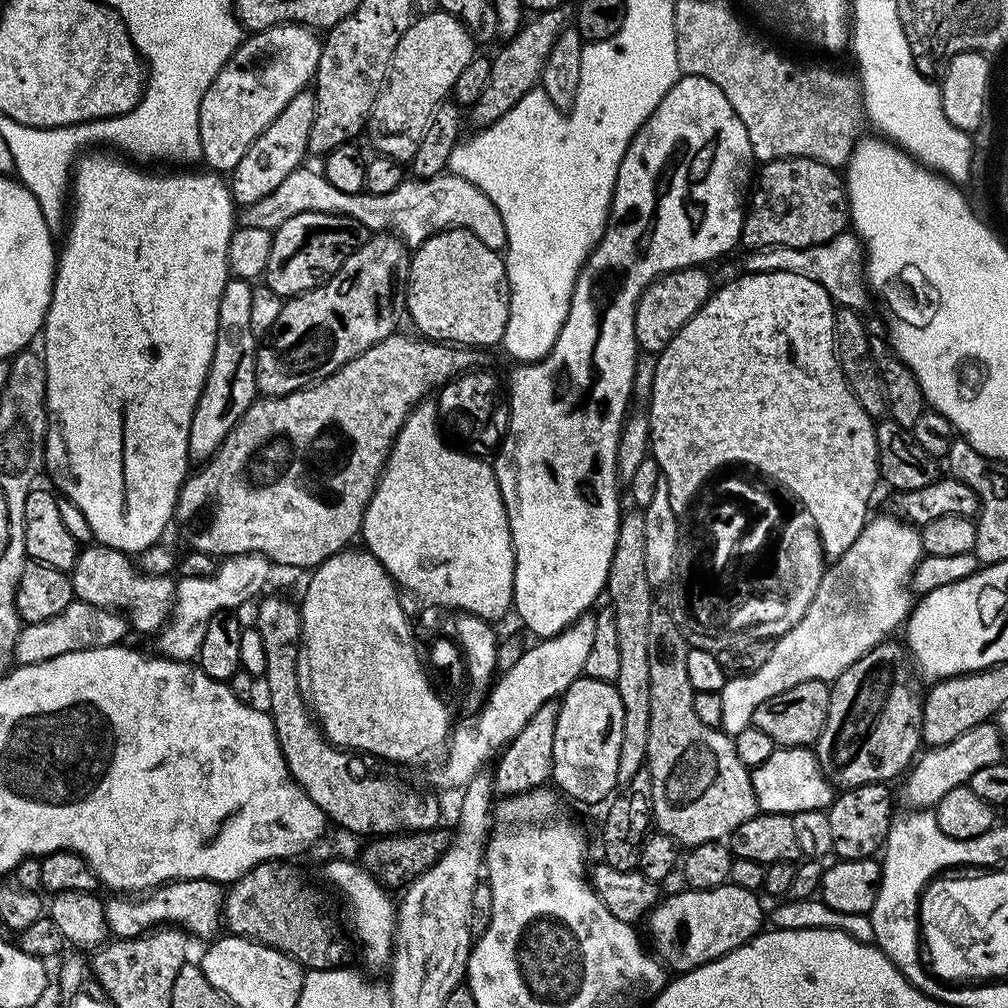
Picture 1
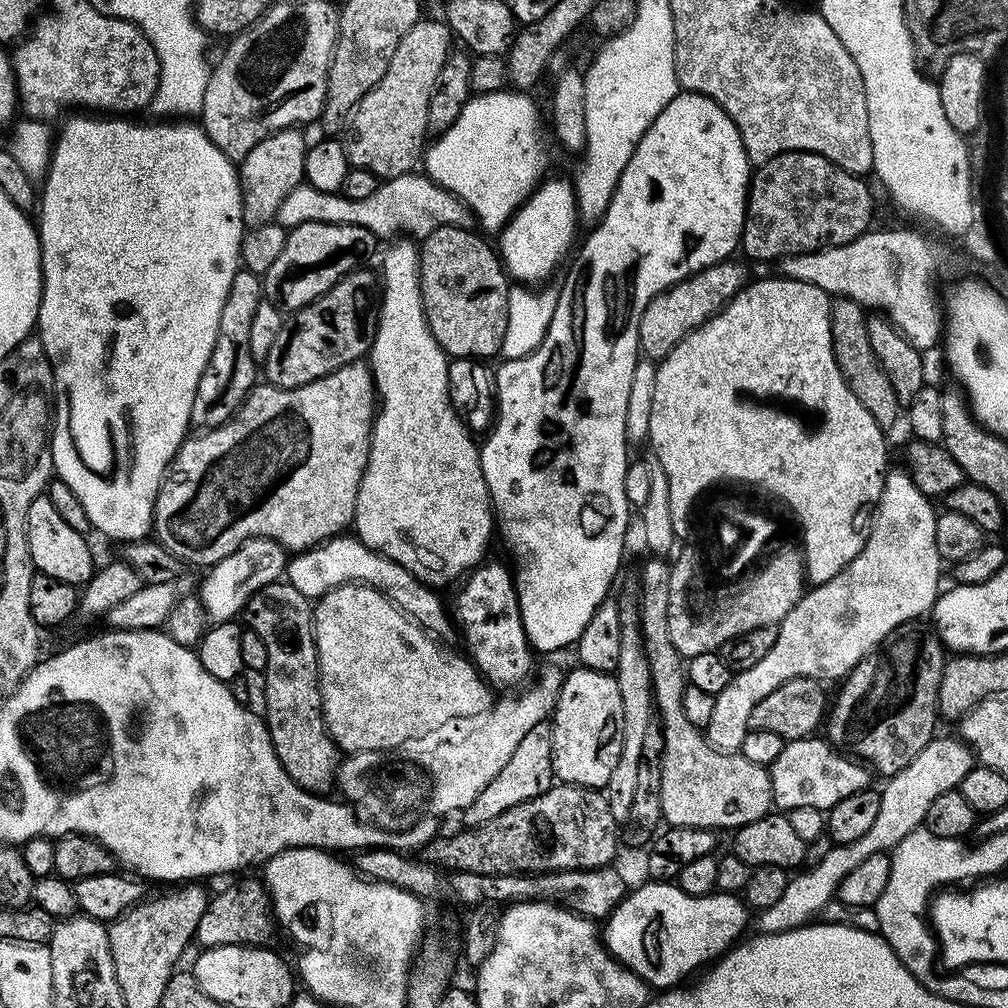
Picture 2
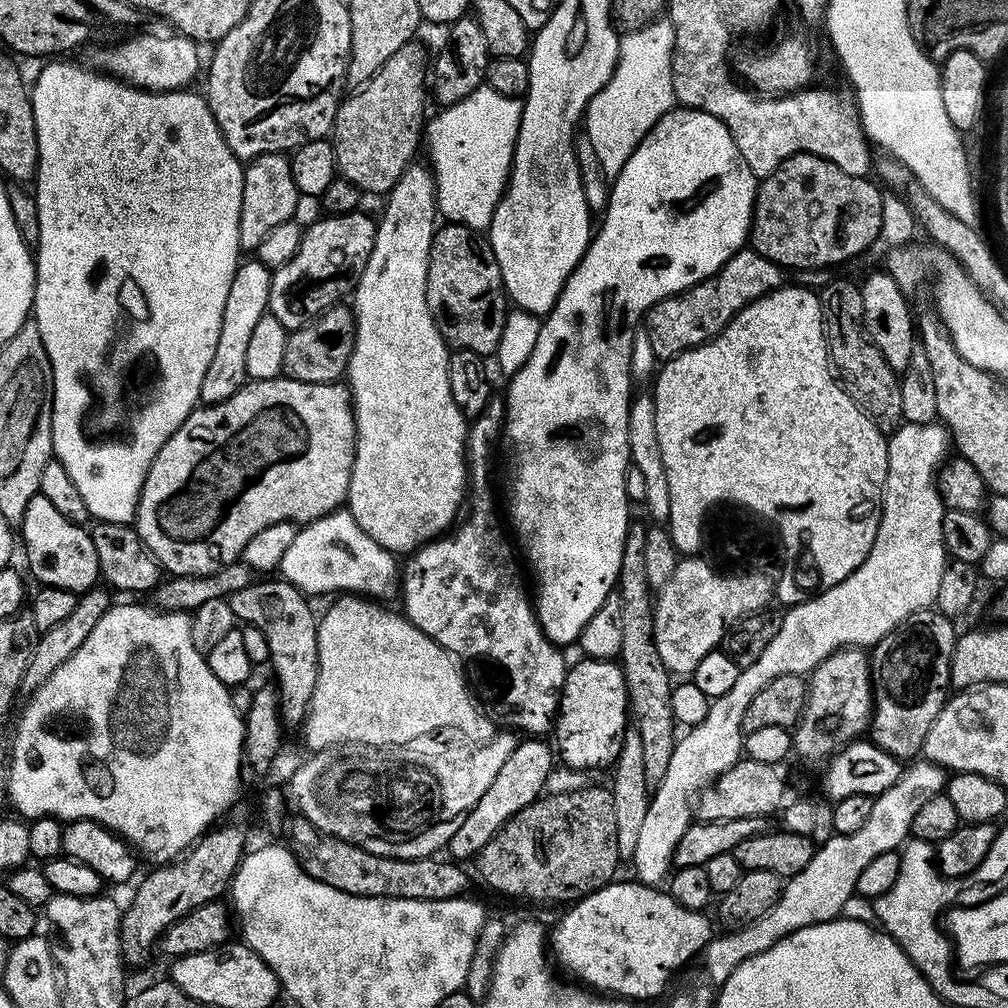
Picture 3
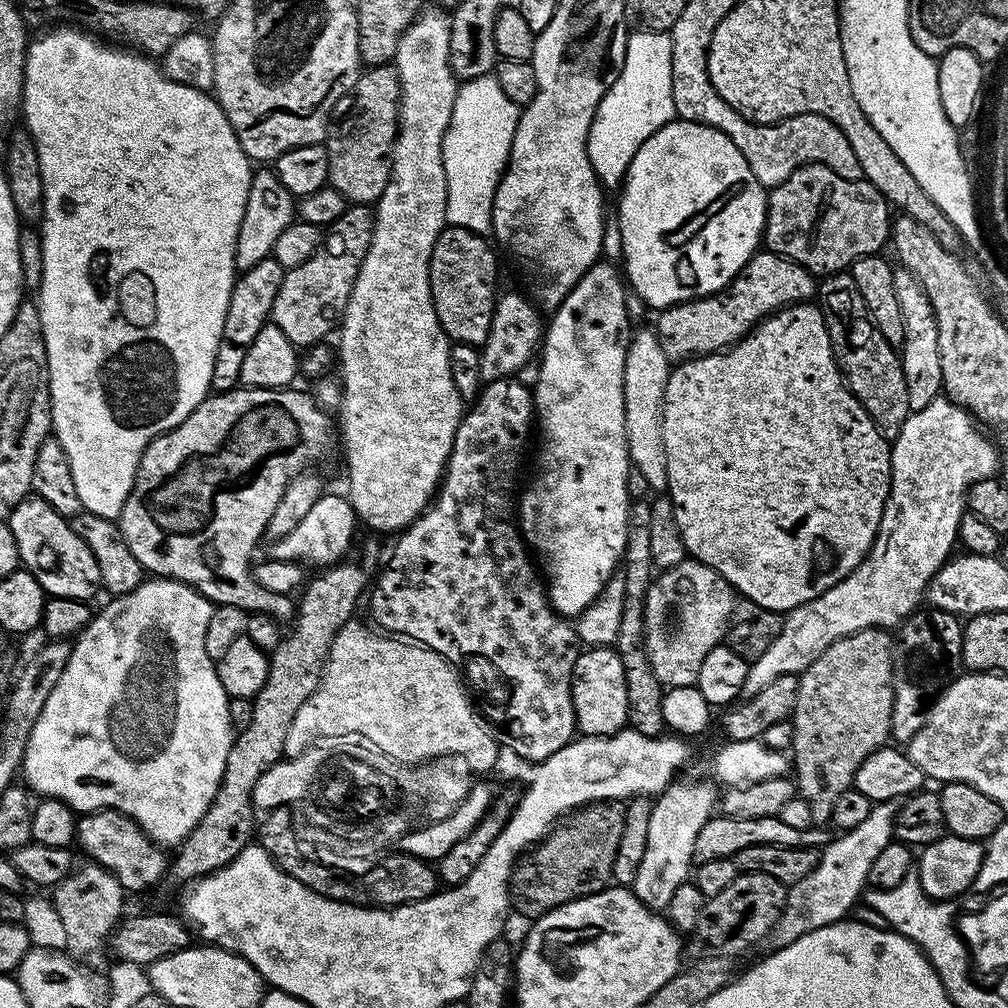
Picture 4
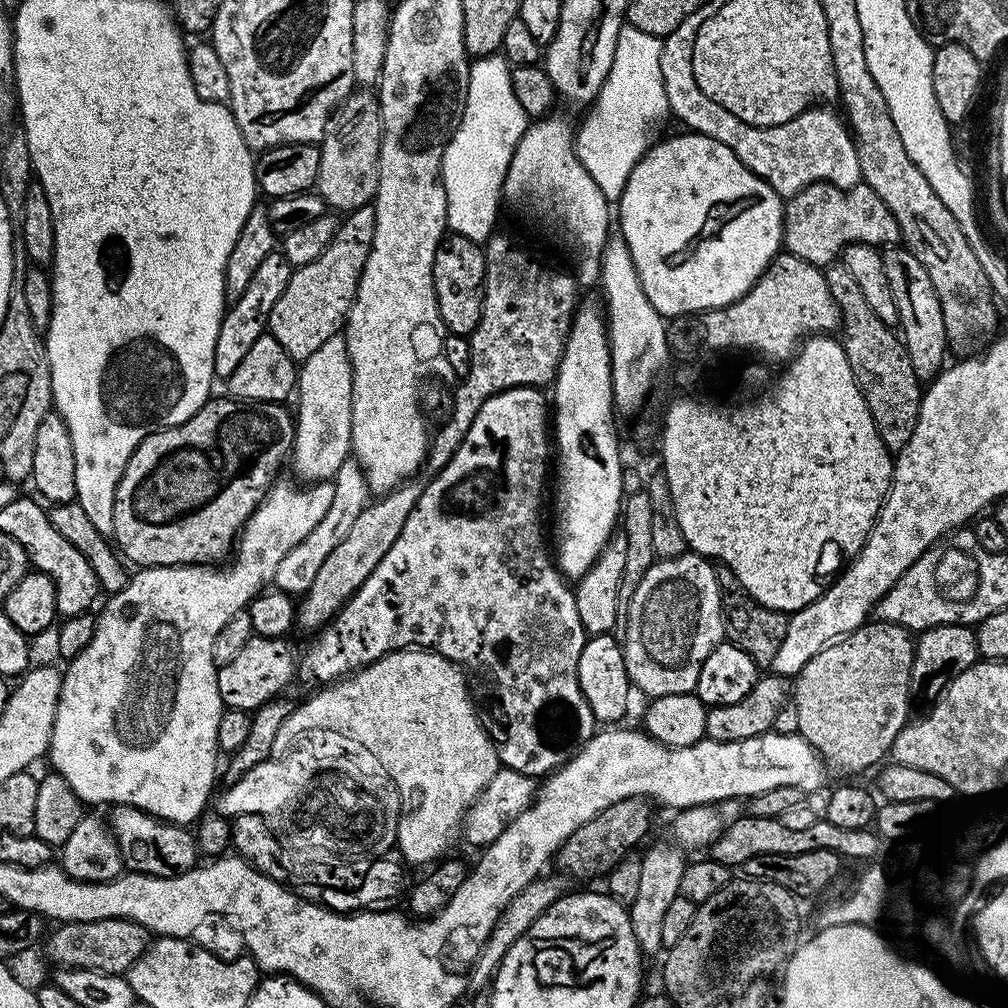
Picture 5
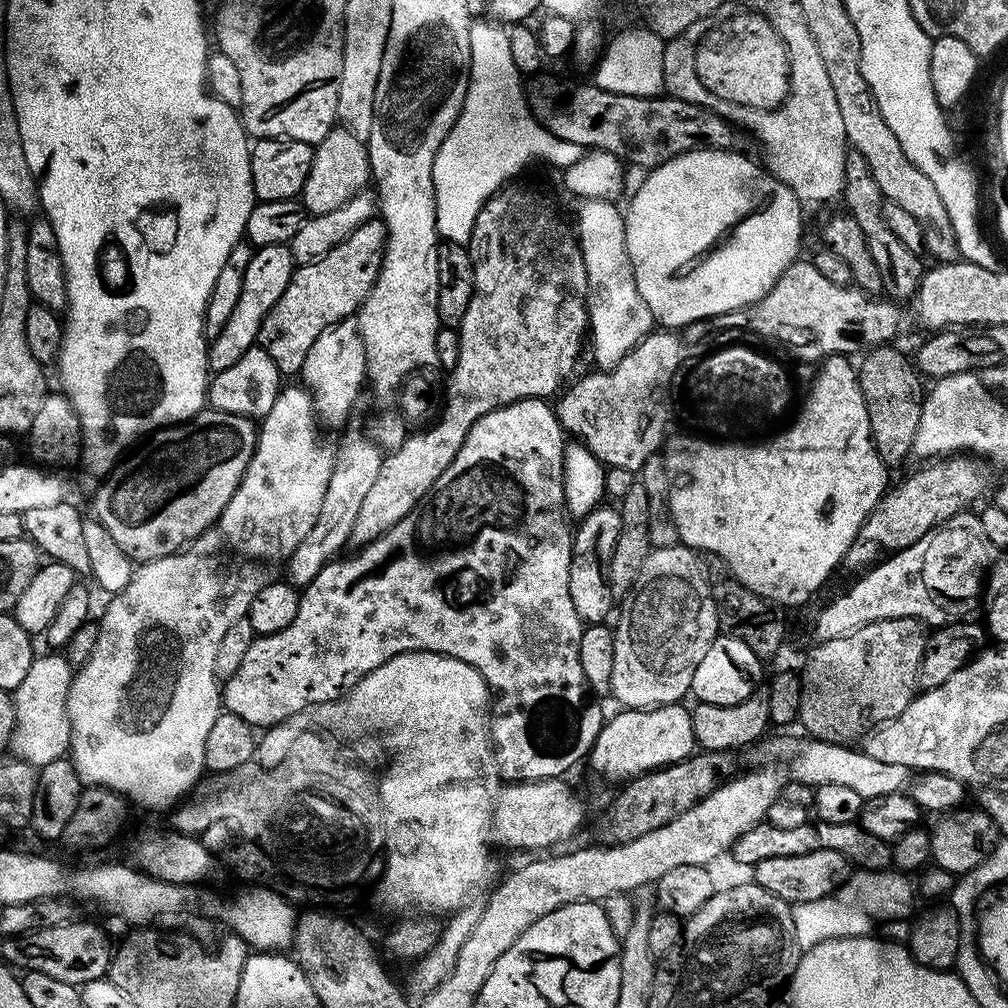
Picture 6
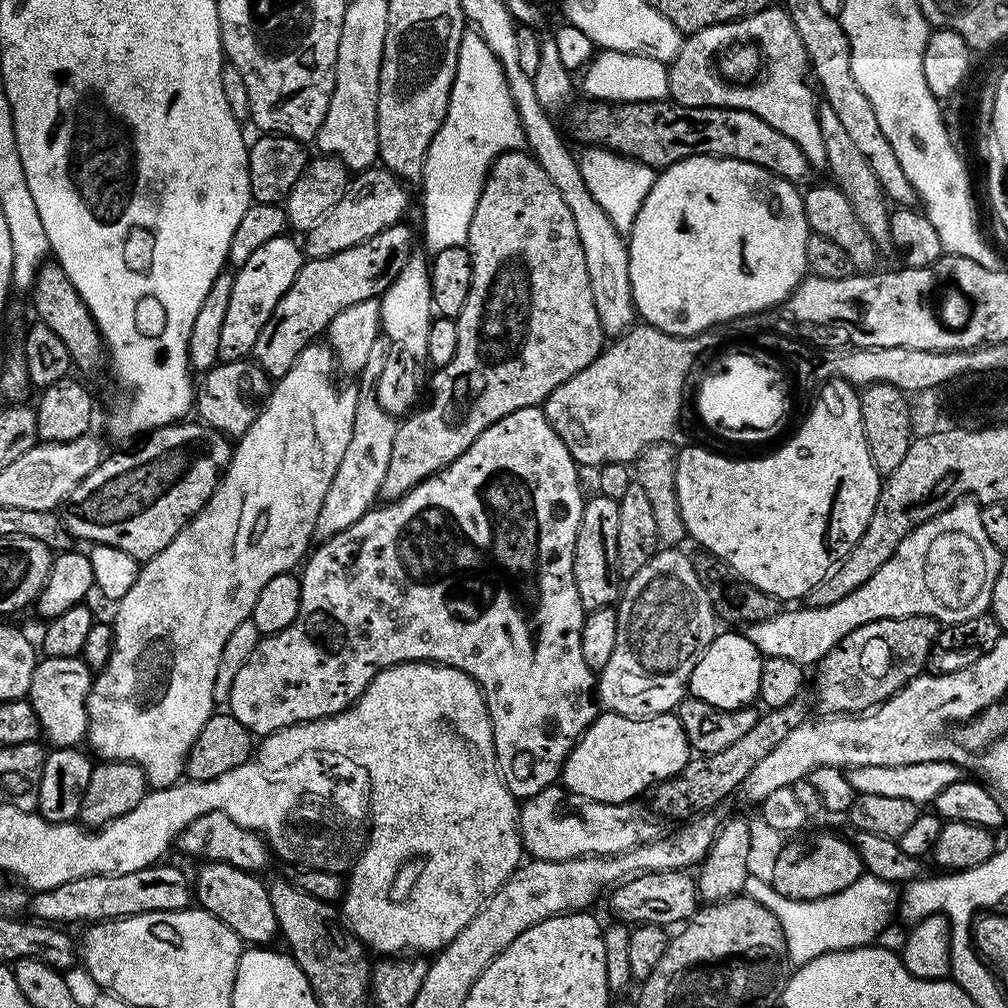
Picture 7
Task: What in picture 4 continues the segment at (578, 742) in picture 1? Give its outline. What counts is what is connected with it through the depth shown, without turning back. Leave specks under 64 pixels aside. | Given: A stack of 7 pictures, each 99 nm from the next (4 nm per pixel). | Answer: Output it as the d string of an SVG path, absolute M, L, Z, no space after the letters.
M615 647L588 648L581 651L572 671L572 701L576 715L576 727L585 736L613 736L624 731L628 722L626 710L626 674L622 670L622 658Z

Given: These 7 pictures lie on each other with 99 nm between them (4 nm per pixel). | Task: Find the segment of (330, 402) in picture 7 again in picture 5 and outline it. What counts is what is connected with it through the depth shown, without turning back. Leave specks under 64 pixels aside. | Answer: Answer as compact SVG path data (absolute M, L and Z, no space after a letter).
M277 479L272 487L268 489L264 501L255 508L252 512L252 517L247 520L244 527L234 545L234 551L231 553L230 559L223 566L209 566L206 564L179 564L178 566L166 566L165 568L140 568L139 571L129 579L128 585L120 592L113 592L107 597L108 601L104 604L104 609L98 612L96 616L96 629L94 630L94 638L90 638L90 646L86 646L86 650L82 650L82 654L78 654L73 660L67 661L66 667L62 672L60 681L60 697L58 698L58 710L54 718L54 730L52 731L52 741L48 743L46 760L52 763L51 771L60 775L69 783L71 790L77 795L85 805L89 804L104 804L103 806L111 806L114 804L133 804L142 810L146 810L151 816L157 816L159 820L168 820L172 824L182 824L185 826L191 825L193 822L199 821L200 817L205 815L208 804L208 795L212 792L212 787L216 784L216 756L218 757L218 718L224 712L224 703L218 694L218 678L216 677L216 663L214 662L214 638L218 638L218 630L222 630L222 626L226 626L226 622L234 614L245 611L249 602L260 595L261 591L267 589L269 585L275 581L276 571L278 570L278 562L282 562L282 558L286 558L286 554L290 554L290 550L294 546L298 546L298 542L302 542L302 538L306 538L306 534L310 534L310 530L314 530L314 526L318 526L318 522L322 522L322 518L326 514L326 510L330 510L330 501L334 498L334 486L331 482L312 482L304 489L295 488L288 480Z

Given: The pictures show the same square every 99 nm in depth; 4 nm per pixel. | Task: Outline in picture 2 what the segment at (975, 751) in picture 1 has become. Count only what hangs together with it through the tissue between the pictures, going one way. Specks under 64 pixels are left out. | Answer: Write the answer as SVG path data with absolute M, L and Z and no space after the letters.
M941 735L929 740L926 747L918 750L914 762L894 775L887 777L885 788L880 792L878 818L870 826L869 832L862 834L858 842L838 844L833 846L826 858L818 866L801 871L801 876L793 875L789 879L782 898L774 902L774 906L763 909L760 916L755 917L754 928L760 934L770 932L789 932L795 928L805 927L815 921L823 913L827 904L836 896L838 886L854 866L859 866L863 860L870 858L870 854L879 852L891 853L915 828L923 825L926 810L930 810L930 802L938 798L938 794L955 792L960 787L962 778L970 774L974 766L974 753L963 740Z

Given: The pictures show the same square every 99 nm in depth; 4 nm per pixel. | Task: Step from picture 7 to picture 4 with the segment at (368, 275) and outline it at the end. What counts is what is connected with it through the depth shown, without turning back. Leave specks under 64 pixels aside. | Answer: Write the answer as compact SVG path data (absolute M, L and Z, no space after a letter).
M352 204L342 214L342 218L338 218L338 222L334 222L323 233L318 250L314 250L314 254L306 258L302 266L294 266L285 271L282 286L278 286L278 298L274 298L270 320L278 326L278 330L282 330L282 334L286 334L286 338L290 338L297 349L303 350L321 343L325 339L324 335L341 323L350 302L350 294L354 290L354 282L358 278L358 270L362 270L362 262L370 250L375 225L376 217L371 207Z

